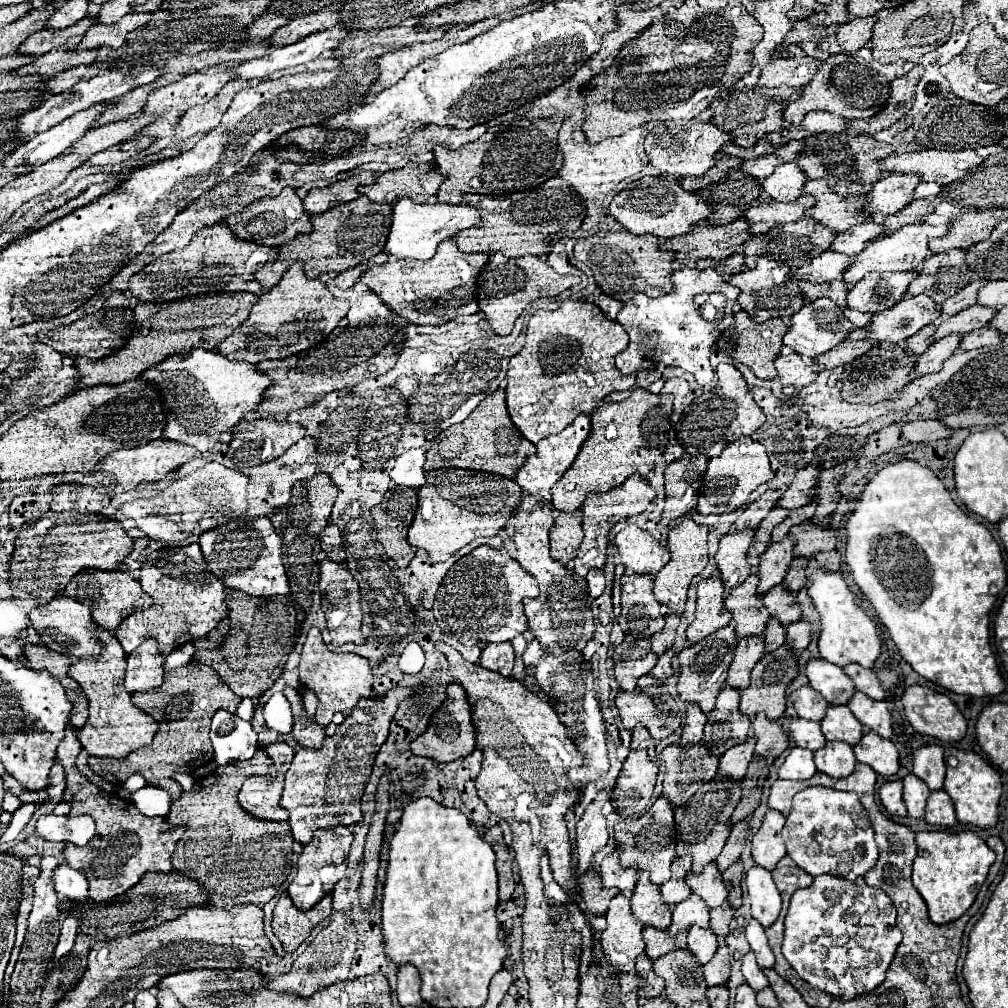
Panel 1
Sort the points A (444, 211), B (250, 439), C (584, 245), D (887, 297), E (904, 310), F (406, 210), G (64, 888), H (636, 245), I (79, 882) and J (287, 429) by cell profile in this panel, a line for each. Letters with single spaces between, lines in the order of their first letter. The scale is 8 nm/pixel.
A F
B J
C H
D
E
G I

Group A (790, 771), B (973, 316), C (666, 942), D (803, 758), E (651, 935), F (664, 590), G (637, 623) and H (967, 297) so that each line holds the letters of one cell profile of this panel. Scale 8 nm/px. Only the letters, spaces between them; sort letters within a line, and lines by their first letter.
A D
B
C E
F
G
H

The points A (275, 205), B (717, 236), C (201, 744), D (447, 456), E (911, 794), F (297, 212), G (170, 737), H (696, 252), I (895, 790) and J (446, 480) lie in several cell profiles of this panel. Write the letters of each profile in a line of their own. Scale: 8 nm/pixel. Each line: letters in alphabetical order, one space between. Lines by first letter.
A F
B H
C G
D
E
I
J

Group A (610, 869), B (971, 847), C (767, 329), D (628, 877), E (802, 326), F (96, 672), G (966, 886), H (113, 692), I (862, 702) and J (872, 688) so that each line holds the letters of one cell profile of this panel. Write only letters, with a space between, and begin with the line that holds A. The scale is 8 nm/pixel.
A D
B G
C
E
F H
I
J

